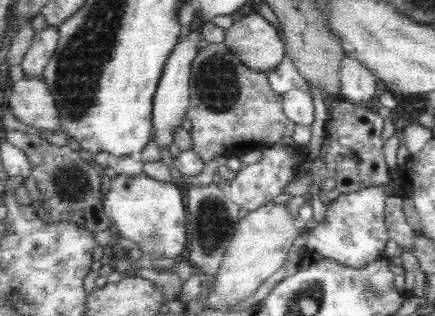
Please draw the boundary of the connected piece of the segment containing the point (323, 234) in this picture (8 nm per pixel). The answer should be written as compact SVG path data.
M380 186L340 195L327 205L326 217L309 233L308 250L355 270L362 270L372 262L385 258L389 242L384 217L385 200L386 189Z

